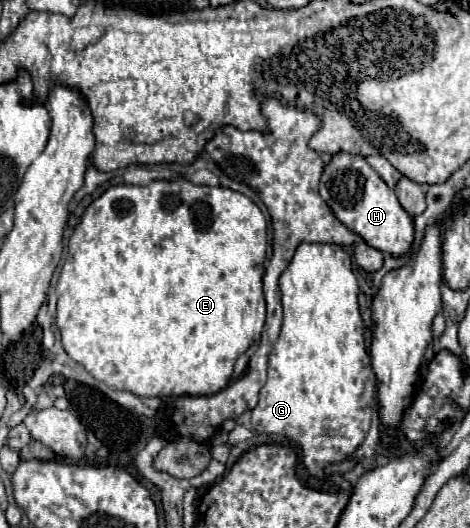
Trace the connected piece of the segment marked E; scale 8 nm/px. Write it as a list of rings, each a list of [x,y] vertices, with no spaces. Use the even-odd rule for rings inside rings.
[[[185,177],[157,179],[149,185],[115,185],[109,187],[97,201],[93,201],[81,223],[75,227],[69,239],[69,255],[61,269],[55,295],[57,295],[57,327],[67,355],[81,363],[95,379],[107,383],[113,389],[129,391],[137,397],[181,397],[181,395],[211,395],[225,389],[231,381],[239,379],[249,359],[241,355],[253,351],[261,339],[265,323],[265,301],[263,301],[263,273],[265,273],[265,251],[267,251],[267,221],[261,209],[243,193],[227,187],[205,187],[195,185]]]

